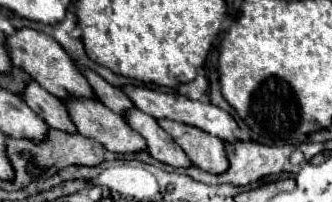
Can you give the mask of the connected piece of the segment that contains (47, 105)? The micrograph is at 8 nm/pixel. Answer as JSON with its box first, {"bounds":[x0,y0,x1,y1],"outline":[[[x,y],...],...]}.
{"bounds":[21,82,77,132],"outline":[[[29,82],[21,94],[21,98],[25,100],[25,104],[37,114],[41,116],[51,128],[57,128],[57,130],[65,130],[65,132],[77,132],[75,124],[71,122],[67,110],[65,110],[65,104],[55,98],[53,94],[49,94],[47,90],[43,90],[37,82]]]}

